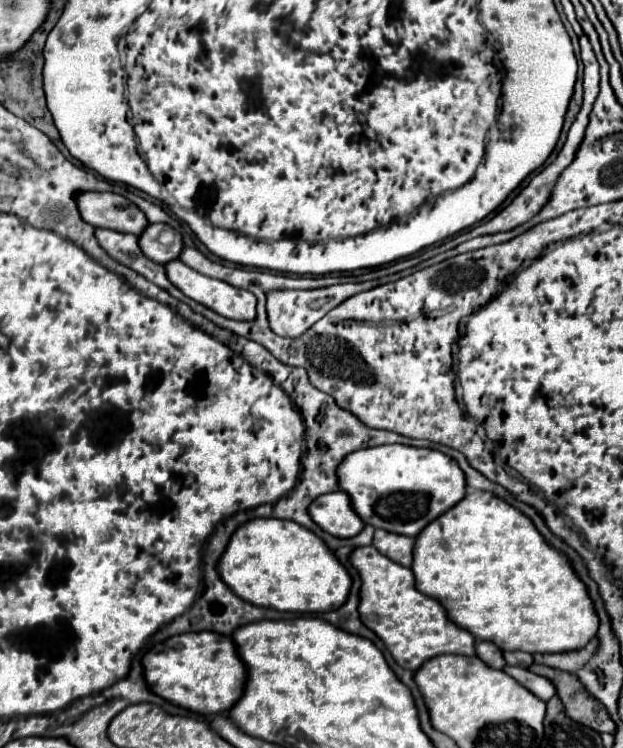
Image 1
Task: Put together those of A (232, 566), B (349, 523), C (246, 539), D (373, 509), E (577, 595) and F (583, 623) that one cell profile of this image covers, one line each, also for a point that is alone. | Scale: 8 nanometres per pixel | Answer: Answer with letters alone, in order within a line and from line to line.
A C
B
D
E F

